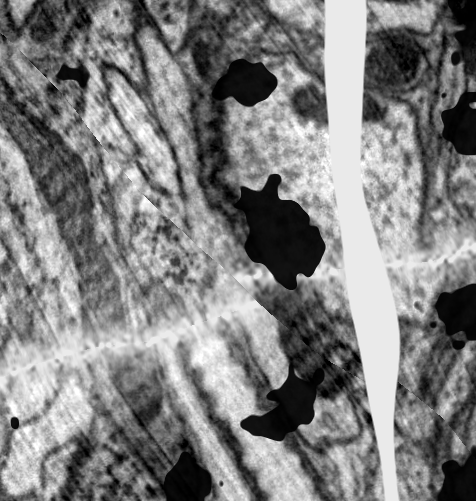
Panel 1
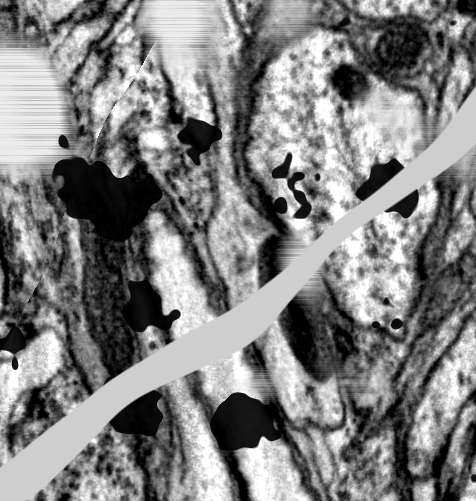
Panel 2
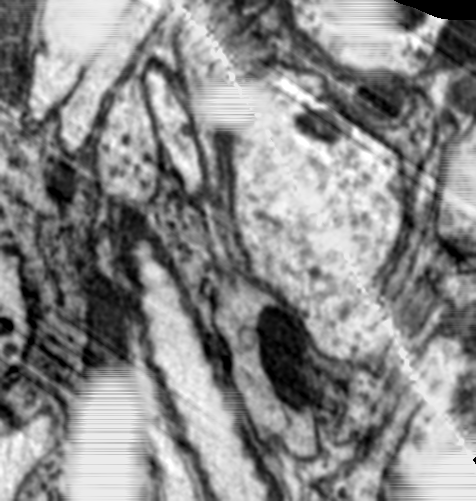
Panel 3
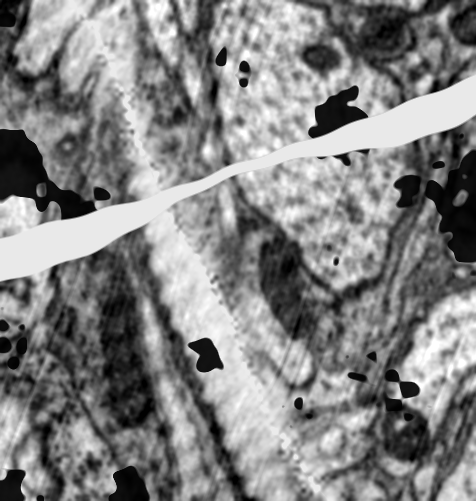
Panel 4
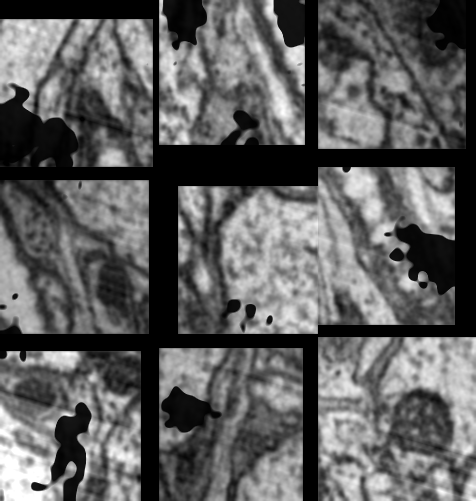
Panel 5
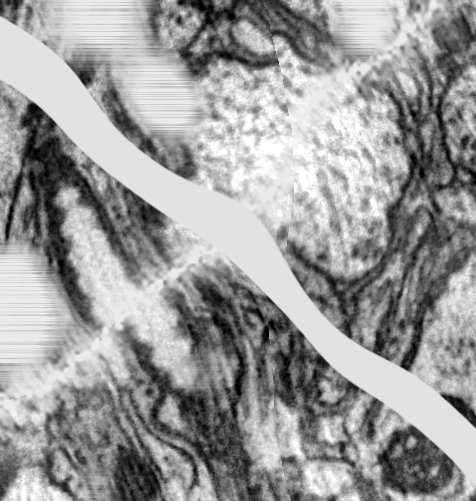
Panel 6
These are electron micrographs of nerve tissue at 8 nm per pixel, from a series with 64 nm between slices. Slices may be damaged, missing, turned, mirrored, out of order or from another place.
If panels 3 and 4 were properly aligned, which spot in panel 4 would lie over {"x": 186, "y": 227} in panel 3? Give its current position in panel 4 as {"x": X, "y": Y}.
{"x": 178, "y": 140}

